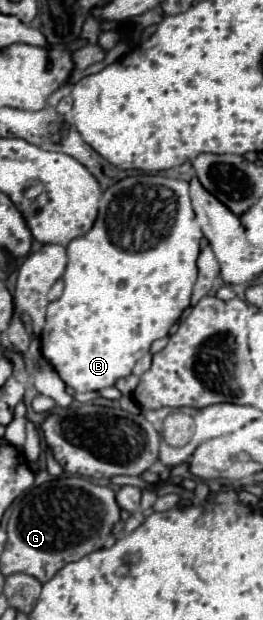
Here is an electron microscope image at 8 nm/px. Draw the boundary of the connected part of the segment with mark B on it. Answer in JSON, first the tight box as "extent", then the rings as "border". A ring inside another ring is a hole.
{"extent":[40,173,202,393],"border":[[[142,173],[142,175],[132,175],[132,177],[126,177],[126,179],[118,181],[118,183],[114,183],[112,187],[108,187],[102,193],[96,223],[92,225],[92,229],[86,235],[76,237],[66,247],[68,249],[68,267],[66,267],[64,277],[62,277],[64,279],[64,291],[62,291],[60,299],[56,299],[56,301],[52,301],[48,305],[46,325],[44,325],[42,335],[40,335],[44,359],[50,361],[54,371],[62,377],[62,381],[74,393],[98,391],[98,389],[104,389],[104,387],[112,387],[118,379],[128,377],[132,373],[132,367],[136,365],[136,361],[142,359],[148,353],[150,345],[156,339],[166,337],[170,333],[170,327],[180,319],[180,313],[190,305],[192,287],[194,287],[194,281],[196,281],[196,275],[198,275],[196,259],[198,259],[198,253],[200,253],[200,239],[202,239],[202,231],[198,229],[198,223],[194,221],[194,211],[192,211],[192,203],[190,203],[190,195],[188,195],[188,183],[182,181],[182,179]]]}

